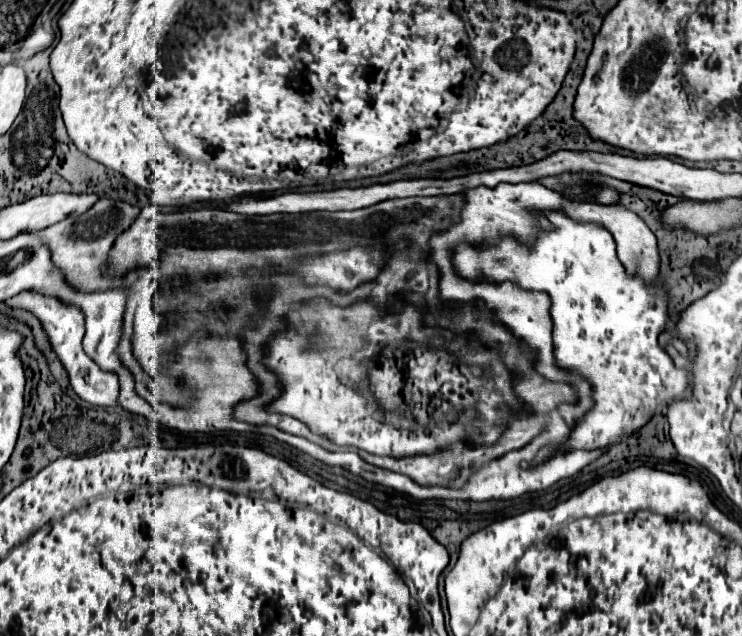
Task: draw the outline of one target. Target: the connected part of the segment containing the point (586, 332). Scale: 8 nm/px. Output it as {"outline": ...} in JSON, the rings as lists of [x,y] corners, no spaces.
{"outline":[[[548,212],[548,218],[556,230],[546,234],[542,232],[534,246],[524,246],[510,238],[504,238],[498,246],[484,246],[480,250],[456,246],[454,266],[472,282],[482,278],[488,278],[490,282],[512,280],[522,288],[546,290],[552,296],[550,314],[554,322],[554,354],[558,364],[578,370],[594,386],[594,394],[600,390],[600,404],[596,404],[594,410],[590,410],[590,414],[576,424],[566,448],[604,448],[608,444],[622,442],[642,428],[652,418],[658,404],[666,404],[676,396],[684,396],[688,390],[688,372],[676,368],[674,360],[658,344],[658,336],[668,322],[666,288],[646,288],[640,278],[626,276],[624,266],[618,262],[616,254],[612,254],[612,234],[608,234],[600,224],[578,224],[568,220],[562,212]]]}

